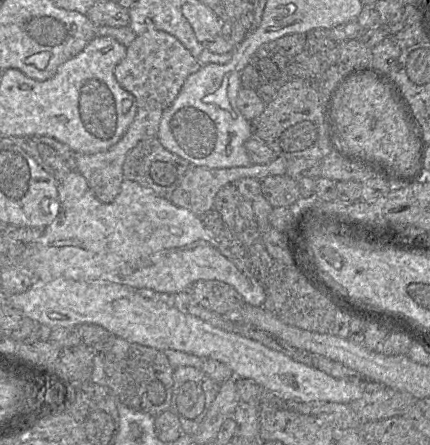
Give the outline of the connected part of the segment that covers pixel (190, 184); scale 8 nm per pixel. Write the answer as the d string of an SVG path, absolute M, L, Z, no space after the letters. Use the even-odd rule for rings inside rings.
M277 157L266 164L251 164L247 167L231 168L207 168L201 166L191 166L185 173L179 186L172 192L169 201L177 207L185 208L196 216L202 216L213 208L216 194L221 188L228 184L236 183L243 178L254 178L259 181L277 175L285 175L288 159Z

